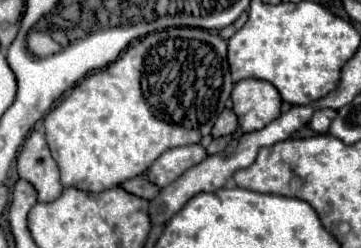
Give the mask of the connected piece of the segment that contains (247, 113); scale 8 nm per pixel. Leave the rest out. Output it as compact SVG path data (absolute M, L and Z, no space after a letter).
M261 79L239 81L233 87L231 99L243 133L259 131L281 115L281 97L277 89Z

